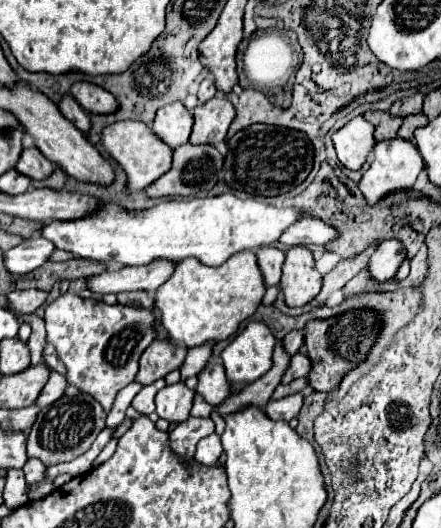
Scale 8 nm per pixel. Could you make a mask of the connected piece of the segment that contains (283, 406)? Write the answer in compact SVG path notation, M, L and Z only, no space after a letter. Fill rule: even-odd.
M292 394L292 396L286 396L282 400L270 400L266 406L264 406L264 412L266 416L270 416L270 420L292 420L298 416L300 408L302 408L302 394Z

